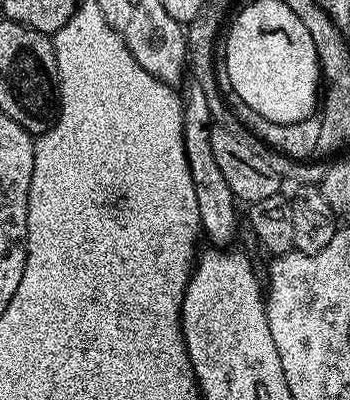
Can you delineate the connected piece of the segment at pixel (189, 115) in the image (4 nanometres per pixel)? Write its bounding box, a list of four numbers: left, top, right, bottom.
[181,82,241,249]

